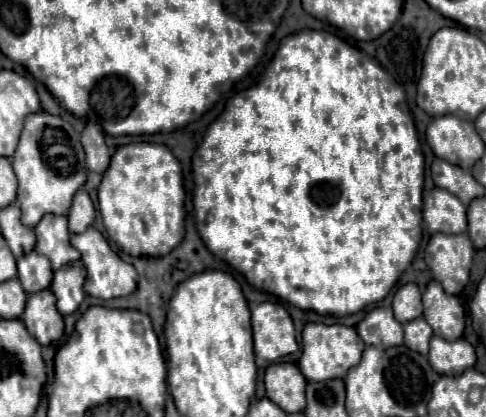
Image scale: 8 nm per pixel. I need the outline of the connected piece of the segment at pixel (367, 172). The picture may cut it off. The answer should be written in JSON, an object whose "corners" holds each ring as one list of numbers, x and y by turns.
{"corners":[[306,29,282,39,260,83,228,99,222,115,208,127,202,143,194,151,192,173,194,187,198,189,200,197,198,205,194,205,198,211,196,229,206,247,228,265,232,265,236,271,240,271,250,285,260,291,272,293,298,309,312,309,316,313,344,317,382,301,394,287,402,271,410,265,422,239,424,157,420,155,420,143,410,109,406,105,406,95,396,81,390,81,390,75,380,67,378,61,326,31]]}

